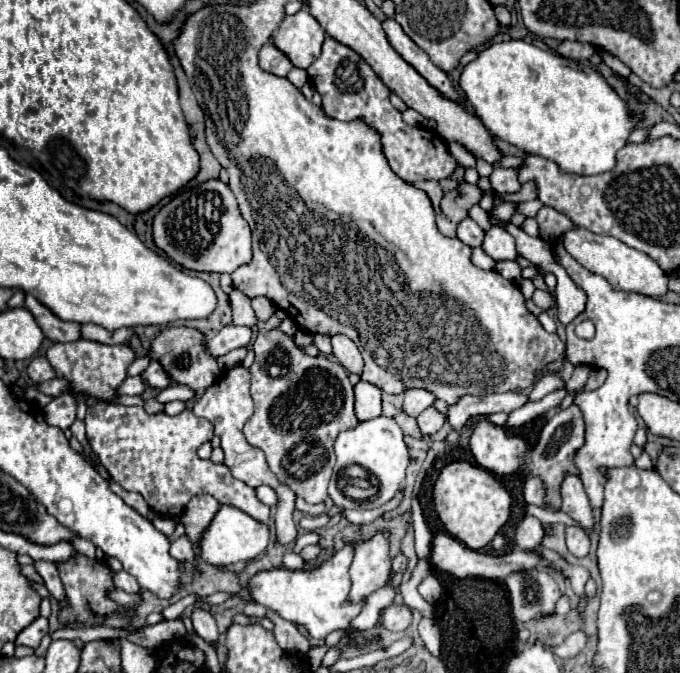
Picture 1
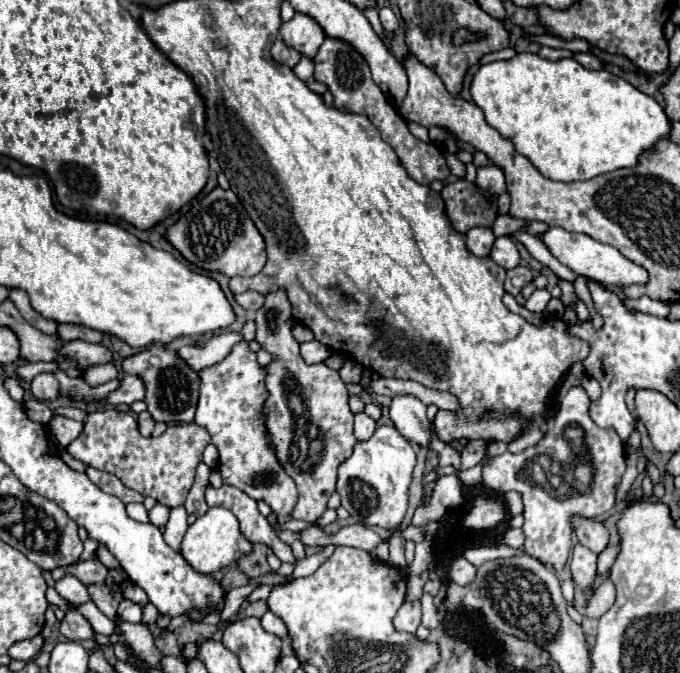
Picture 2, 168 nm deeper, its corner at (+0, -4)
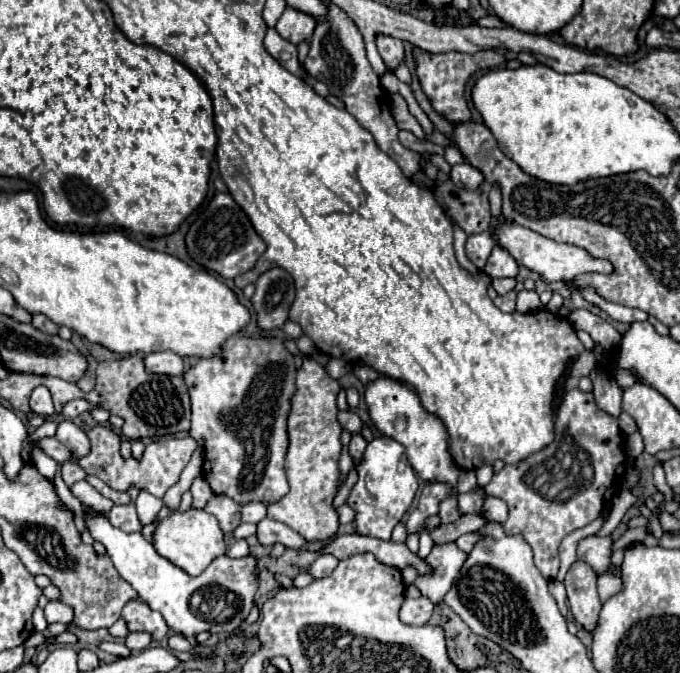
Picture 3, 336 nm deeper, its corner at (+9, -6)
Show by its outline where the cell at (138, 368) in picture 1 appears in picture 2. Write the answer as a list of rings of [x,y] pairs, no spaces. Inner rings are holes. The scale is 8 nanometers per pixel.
[[[106,362],[106,364],[96,364],[96,366],[90,366],[86,372],[84,372],[84,380],[90,384],[90,386],[100,386],[100,384],[106,384],[114,378],[118,378],[118,368],[112,364],[112,362]]]

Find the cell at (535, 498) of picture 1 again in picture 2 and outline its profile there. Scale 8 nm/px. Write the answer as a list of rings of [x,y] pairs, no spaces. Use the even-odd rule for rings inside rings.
[[[506,492],[504,496],[500,496],[502,502],[506,504],[506,510],[510,512],[510,516],[516,516],[522,512],[522,498],[518,492]]]

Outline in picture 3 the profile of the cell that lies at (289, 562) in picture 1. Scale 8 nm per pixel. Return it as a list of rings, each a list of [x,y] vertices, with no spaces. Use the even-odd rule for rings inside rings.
[[[237,540],[233,546],[229,546],[227,556],[229,556],[229,558],[245,558],[245,556],[249,556],[249,546],[247,546],[247,542],[245,542],[245,540]]]

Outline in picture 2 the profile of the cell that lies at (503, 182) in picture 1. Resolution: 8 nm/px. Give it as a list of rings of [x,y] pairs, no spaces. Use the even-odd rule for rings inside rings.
[[[482,166],[476,170],[476,182],[478,188],[484,188],[492,194],[502,194],[506,192],[506,182],[504,182],[504,172],[498,166]]]

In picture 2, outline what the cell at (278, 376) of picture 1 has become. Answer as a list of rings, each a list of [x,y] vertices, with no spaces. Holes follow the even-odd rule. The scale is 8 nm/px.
[[[278,288],[276,292],[268,292],[264,296],[266,302],[260,310],[256,310],[256,340],[276,356],[276,360],[268,366],[268,400],[264,404],[266,414],[266,428],[268,428],[268,440],[276,448],[276,456],[280,464],[284,466],[286,474],[294,478],[298,488],[298,502],[292,510],[292,518],[304,520],[310,524],[316,524],[318,518],[326,512],[326,502],[330,494],[336,490],[336,472],[338,466],[352,454],[352,448],[356,446],[356,438],[352,434],[352,422],[354,414],[348,408],[348,390],[342,378],[336,370],[328,368],[326,364],[306,364],[298,354],[298,342],[292,336],[292,304],[284,292],[284,288]]]

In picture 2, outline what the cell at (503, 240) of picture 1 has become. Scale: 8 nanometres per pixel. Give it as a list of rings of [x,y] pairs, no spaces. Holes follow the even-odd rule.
[[[500,236],[496,238],[494,246],[492,246],[492,254],[490,258],[502,266],[504,270],[510,270],[510,268],[516,268],[520,264],[520,254],[518,254],[518,248],[516,244],[508,238],[508,236]]]

